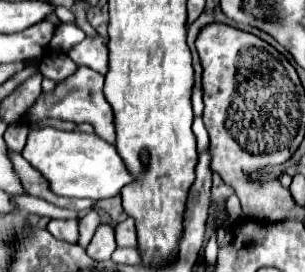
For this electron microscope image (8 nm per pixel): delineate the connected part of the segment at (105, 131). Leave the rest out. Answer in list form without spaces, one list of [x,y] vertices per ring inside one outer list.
[[[77,67],[77,71],[63,81],[63,85],[55,85],[51,93],[41,93],[41,97],[35,101],[33,109],[25,113],[25,121],[37,123],[43,119],[61,119],[61,121],[75,121],[75,123],[91,123],[95,127],[95,133],[105,139],[107,143],[115,143],[115,125],[113,125],[113,111],[111,105],[103,97],[103,75],[87,69]]]

